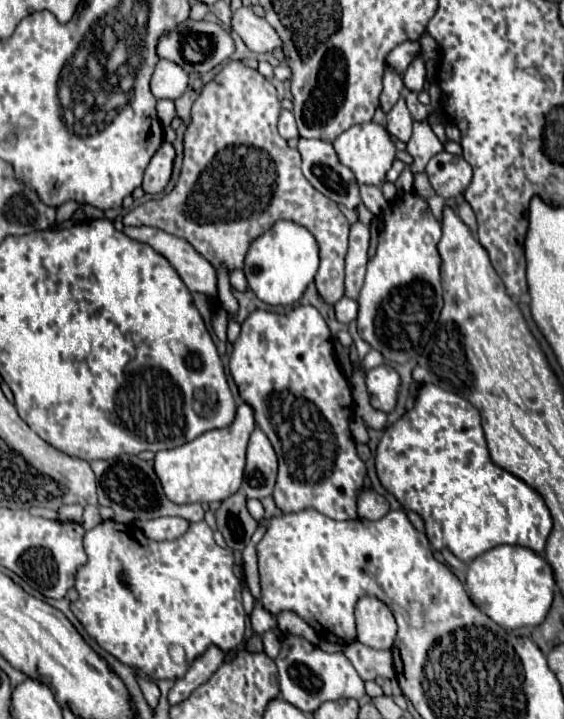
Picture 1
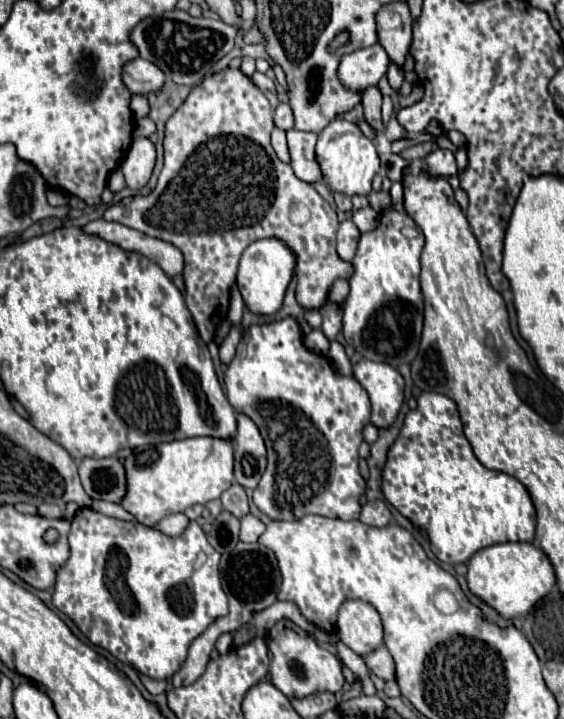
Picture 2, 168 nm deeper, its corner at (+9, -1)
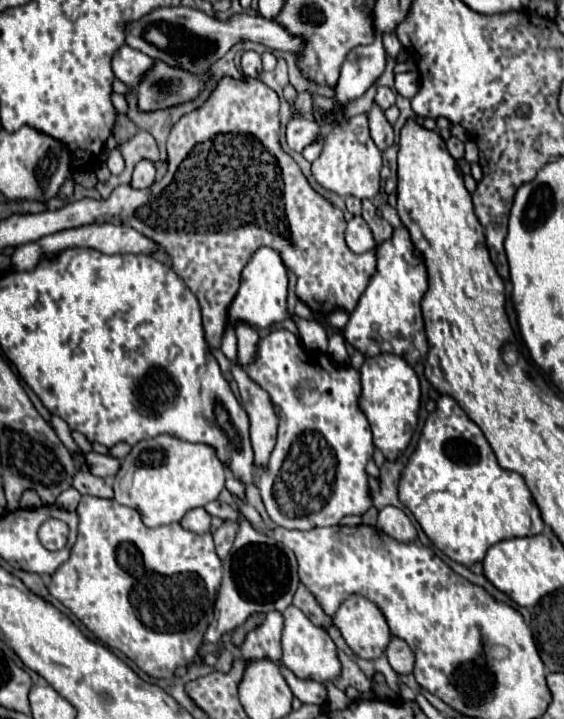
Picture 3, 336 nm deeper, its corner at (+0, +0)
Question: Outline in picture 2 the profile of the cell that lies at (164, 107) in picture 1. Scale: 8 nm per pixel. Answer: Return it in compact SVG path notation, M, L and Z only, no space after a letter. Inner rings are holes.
M132 95L132 103L130 103L132 111L136 117L148 117L150 113L150 105L148 105L148 99L142 97L142 95Z

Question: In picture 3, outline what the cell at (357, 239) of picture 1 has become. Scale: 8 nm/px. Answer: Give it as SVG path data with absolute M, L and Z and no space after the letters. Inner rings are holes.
M353 216L353 220L347 222L345 240L347 240L347 246L349 246L355 254L363 254L363 252L375 248L373 234L371 234L367 222L365 222L361 216Z

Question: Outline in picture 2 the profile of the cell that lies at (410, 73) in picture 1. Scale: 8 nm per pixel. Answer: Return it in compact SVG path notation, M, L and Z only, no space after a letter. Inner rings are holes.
M388 3L376 15L380 45L390 55L390 61L398 67L402 67L410 55L412 23L414 21L406 3Z

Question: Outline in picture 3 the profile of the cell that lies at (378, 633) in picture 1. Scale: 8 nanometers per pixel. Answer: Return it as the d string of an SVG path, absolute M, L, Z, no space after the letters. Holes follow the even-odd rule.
M363 596L347 598L335 612L333 624L359 658L379 658L391 640L385 616Z

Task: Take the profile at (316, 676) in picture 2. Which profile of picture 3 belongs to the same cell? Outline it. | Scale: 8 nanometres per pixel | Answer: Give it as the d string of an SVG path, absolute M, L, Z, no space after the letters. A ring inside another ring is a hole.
M293 604L283 612L285 616L285 630L283 630L283 658L281 662L297 676L297 678L307 678L315 682L327 682L335 680L341 672L341 664L337 658L337 646L329 638L327 630L315 626L299 608Z

